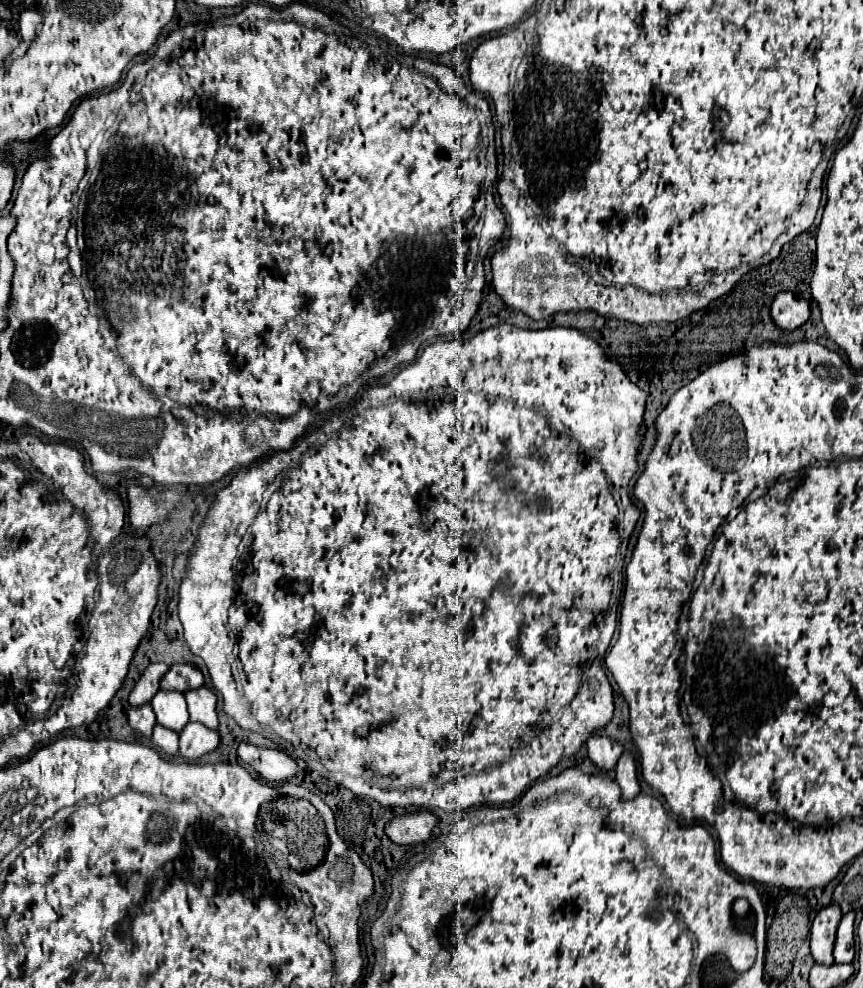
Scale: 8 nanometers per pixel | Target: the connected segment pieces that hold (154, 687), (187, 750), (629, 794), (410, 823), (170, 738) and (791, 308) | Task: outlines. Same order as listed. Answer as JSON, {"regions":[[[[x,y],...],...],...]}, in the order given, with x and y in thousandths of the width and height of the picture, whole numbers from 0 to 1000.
{"regions":[[[[178,671],[178,673],[174,673],[174,675],[165,681],[165,685],[162,685],[162,689],[158,691],[155,699],[151,701],[151,714],[153,714],[153,716],[169,714],[169,712],[183,701],[183,697],[185,697],[185,687],[190,685],[192,679],[195,679],[195,673],[192,673],[192,671]]],[[[218,732],[209,740],[209,764],[216,770],[227,770],[234,764],[246,762],[255,754],[255,744],[246,738],[239,738],[232,732]]],[[[721,762],[718,770],[714,774],[714,793],[721,799],[721,809],[735,809],[742,803],[737,772],[730,762]]],[[[496,821],[480,823],[480,825],[466,825],[459,827],[452,835],[447,835],[447,845],[463,855],[477,855],[489,853],[501,847],[501,841],[505,837],[508,827],[503,827]]],[[[181,734],[181,736],[178,736],[176,750],[178,750],[178,754],[181,754],[183,758],[188,758],[192,764],[197,764],[197,766],[206,764],[206,742]]],[[[906,295],[897,301],[892,319],[906,333],[913,333],[913,329],[929,329],[939,321],[939,307],[915,295]]]]}

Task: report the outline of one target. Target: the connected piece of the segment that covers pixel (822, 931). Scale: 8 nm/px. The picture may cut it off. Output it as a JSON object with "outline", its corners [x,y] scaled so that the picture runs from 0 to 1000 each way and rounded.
{"outline":[[[962,914],[946,926],[939,942],[939,965],[943,969],[943,975],[959,977],[959,979],[966,977],[964,961],[966,961],[966,948],[973,928],[976,924],[969,914]]]}

